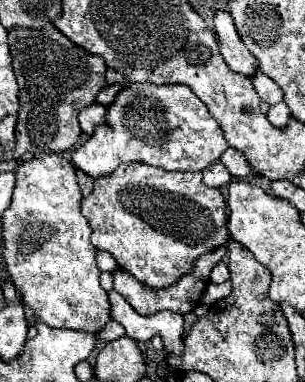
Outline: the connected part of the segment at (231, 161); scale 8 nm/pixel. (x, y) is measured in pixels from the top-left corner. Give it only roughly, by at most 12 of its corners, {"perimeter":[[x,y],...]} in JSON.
{"perimeter":[[228,148],[220,162],[234,178],[250,176],[242,152]]}

